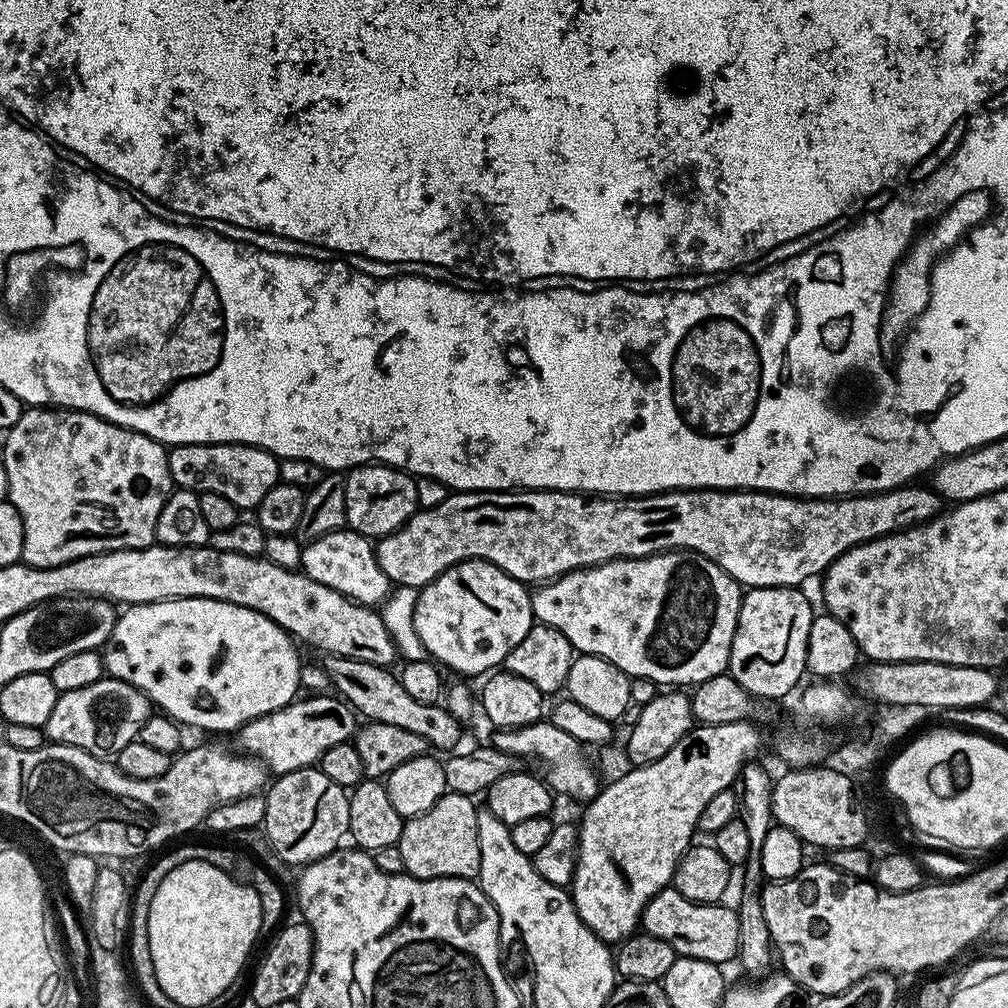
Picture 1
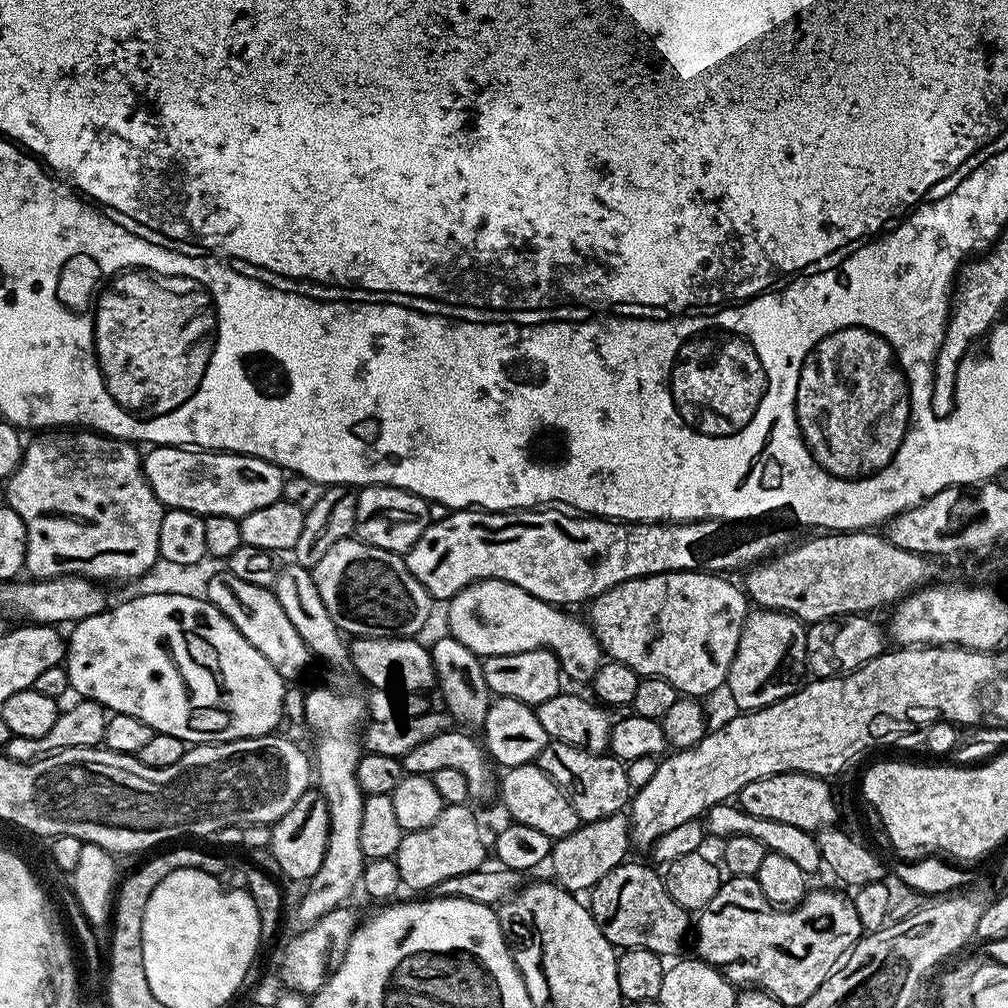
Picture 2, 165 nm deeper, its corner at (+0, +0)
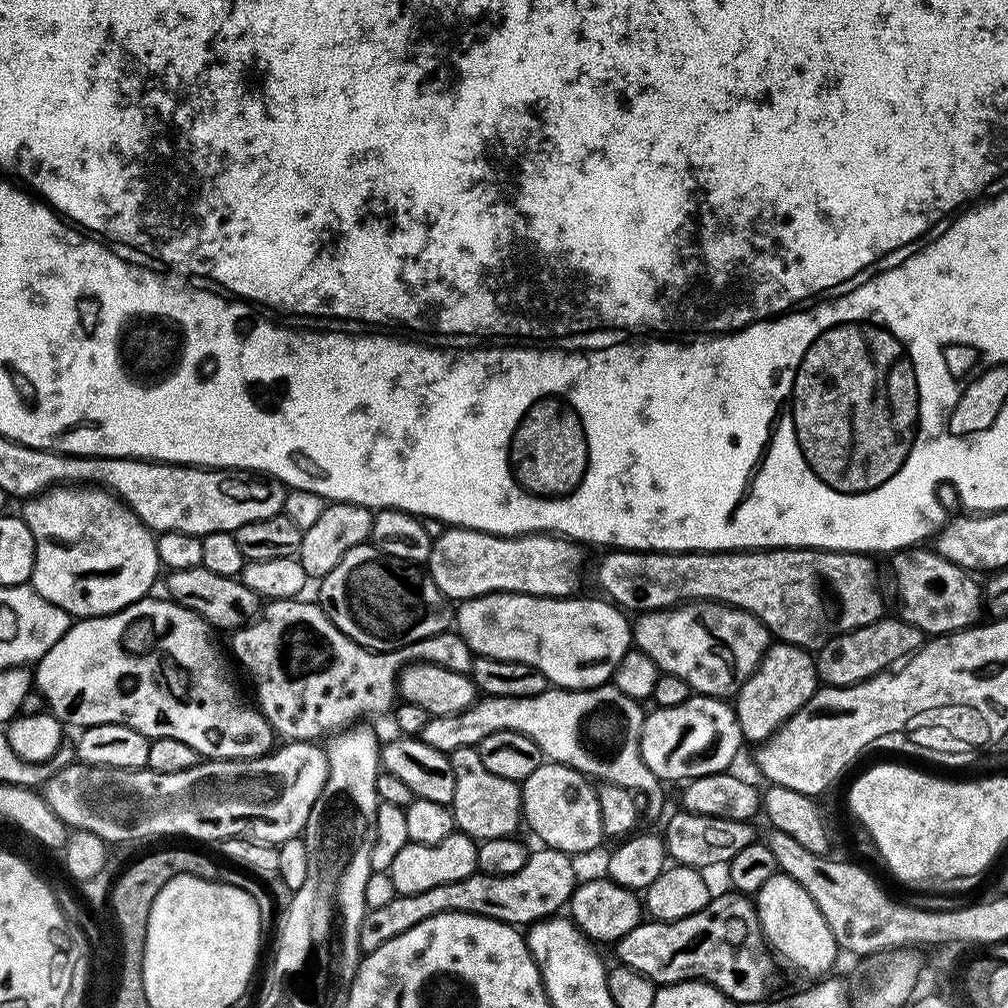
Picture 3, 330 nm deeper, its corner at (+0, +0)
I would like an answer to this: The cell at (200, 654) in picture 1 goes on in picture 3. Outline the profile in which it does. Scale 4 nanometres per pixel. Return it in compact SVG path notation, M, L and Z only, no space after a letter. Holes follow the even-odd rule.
M152 599L139 600L128 608L123 608L121 612L115 612L109 616L90 616L77 619L69 627L67 634L38 661L34 668L34 684L40 695L50 705L52 715L60 719L60 723L65 726L73 724L76 730L83 730L90 727L91 724L121 724L127 728L138 730L138 734L148 737L149 741L174 738L175 741L184 742L186 746L190 746L190 750L197 752L201 758L209 760L253 760L259 756L265 756L267 752L271 752L274 747L272 727L269 726L260 711L253 707L249 701L248 705L240 697L240 692L236 689L236 684L232 681L232 676L228 673L228 668L224 665L223 658L216 653L216 644L212 641L213 629L206 626L203 618L198 614L186 610L170 599Z

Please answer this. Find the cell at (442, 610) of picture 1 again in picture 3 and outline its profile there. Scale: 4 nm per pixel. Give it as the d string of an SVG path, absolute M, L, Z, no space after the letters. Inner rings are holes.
M491 592L485 596L475 596L472 600L463 601L454 612L454 628L460 633L460 637L469 644L476 656L489 656L495 660L517 660L526 666L534 666L542 670L542 674L548 679L549 685L557 688L597 688L600 684L609 683L612 675L616 672L618 662L633 647L634 628L630 623L629 617L617 605L609 602L607 599L600 600L576 600L580 598L553 598L551 596L527 596L521 592Z

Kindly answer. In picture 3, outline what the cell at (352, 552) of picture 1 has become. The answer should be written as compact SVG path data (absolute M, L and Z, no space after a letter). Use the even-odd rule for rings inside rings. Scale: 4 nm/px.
M371 542L346 550L338 566L334 566L334 570L327 572L319 584L318 603L325 614L332 619L334 626L338 626L342 634L358 642L358 646L368 648L372 652L394 652L407 649L408 645L422 638L430 638L439 632L449 631L454 620L454 612L449 601L438 590L438 586L423 567L398 560L394 556L387 556Z

